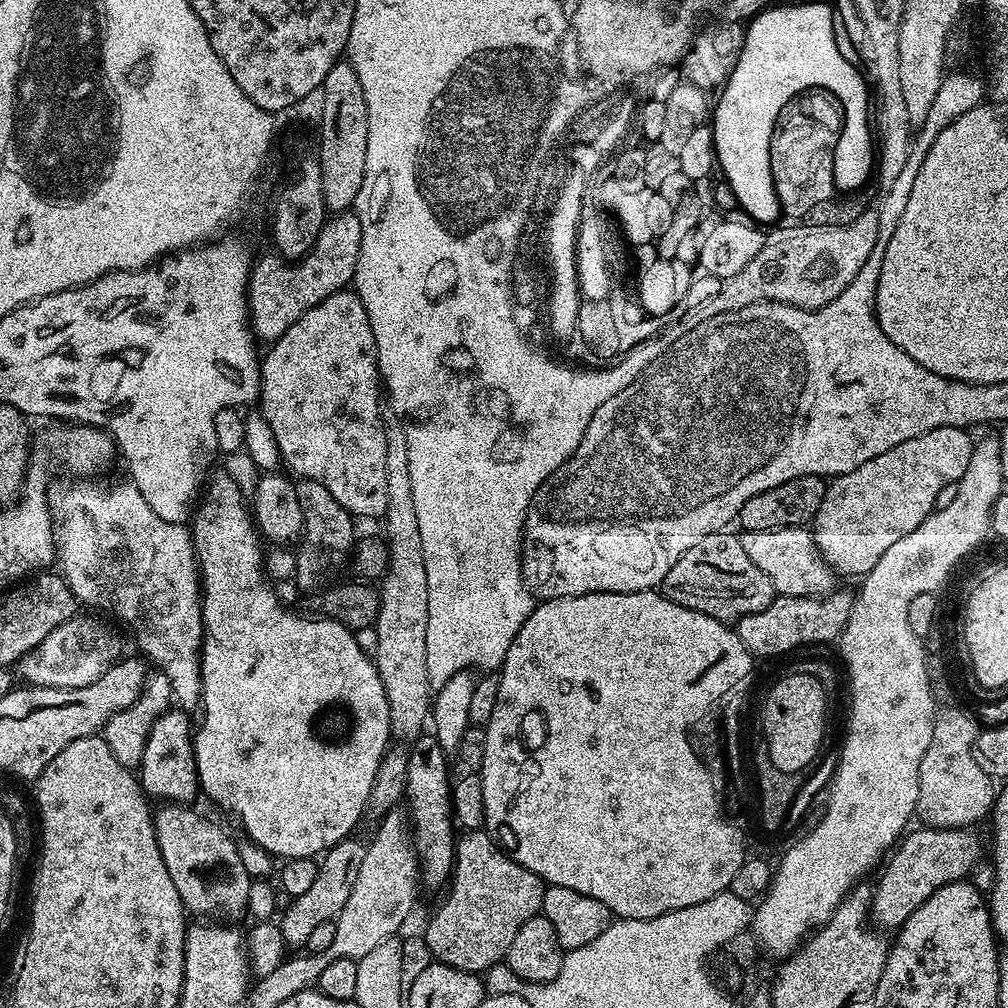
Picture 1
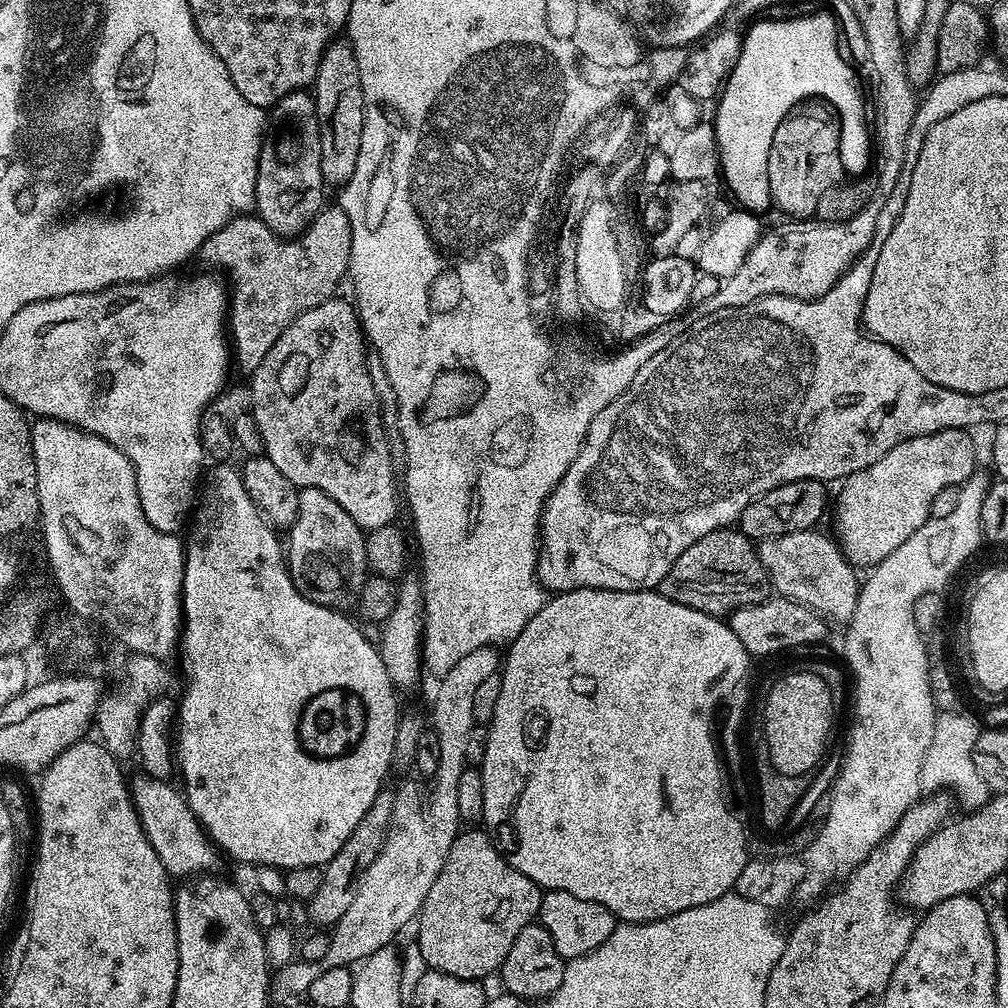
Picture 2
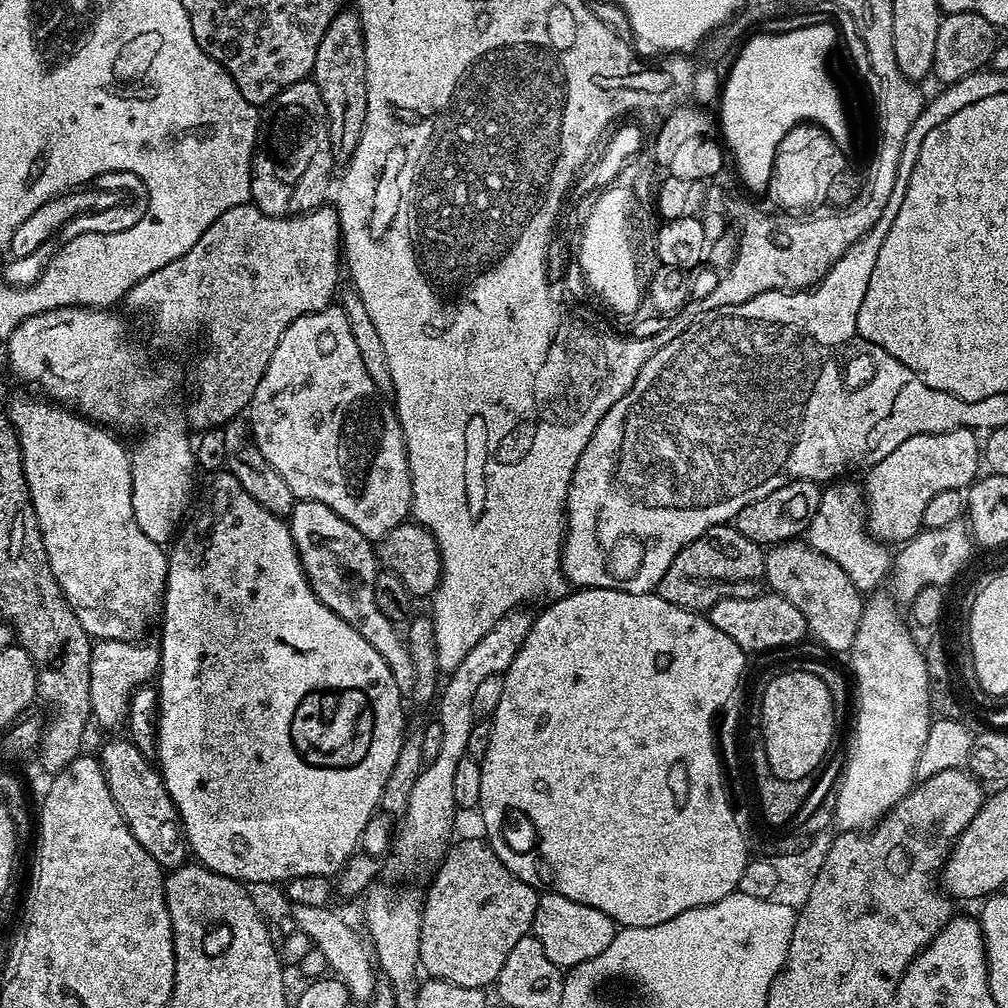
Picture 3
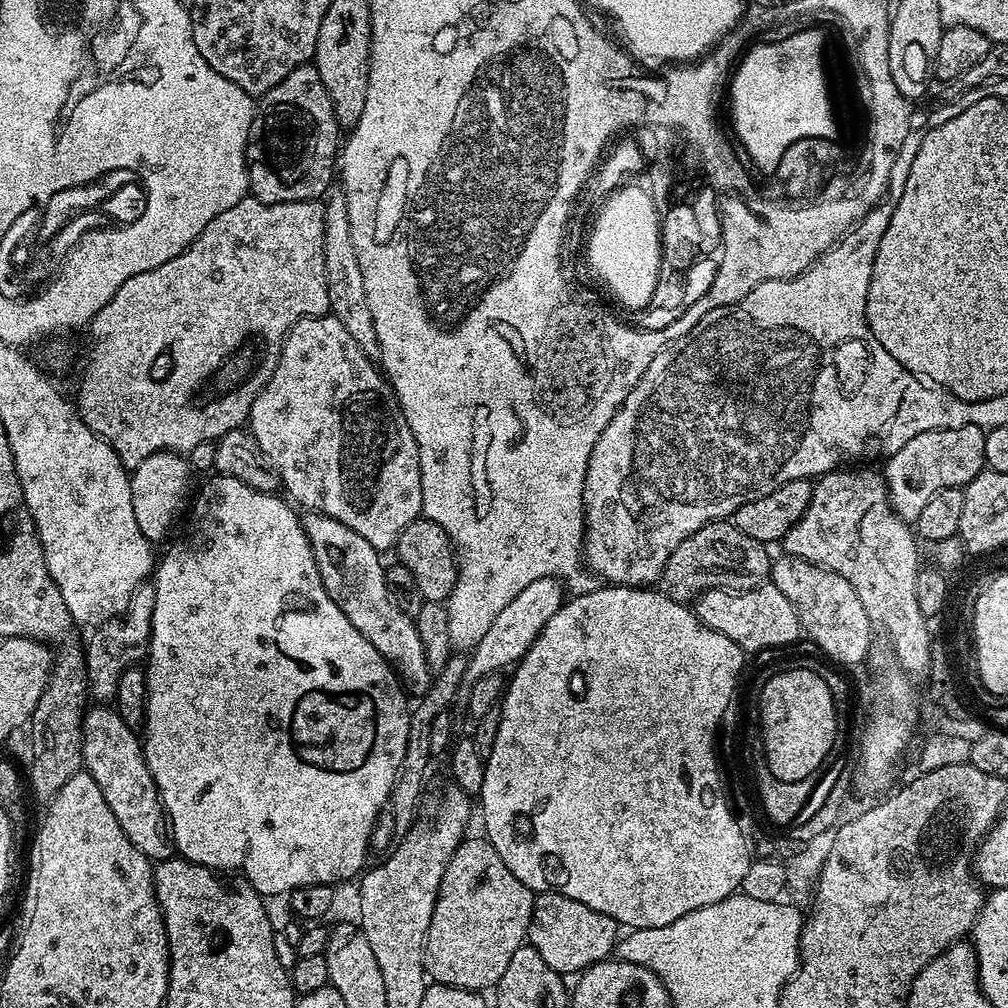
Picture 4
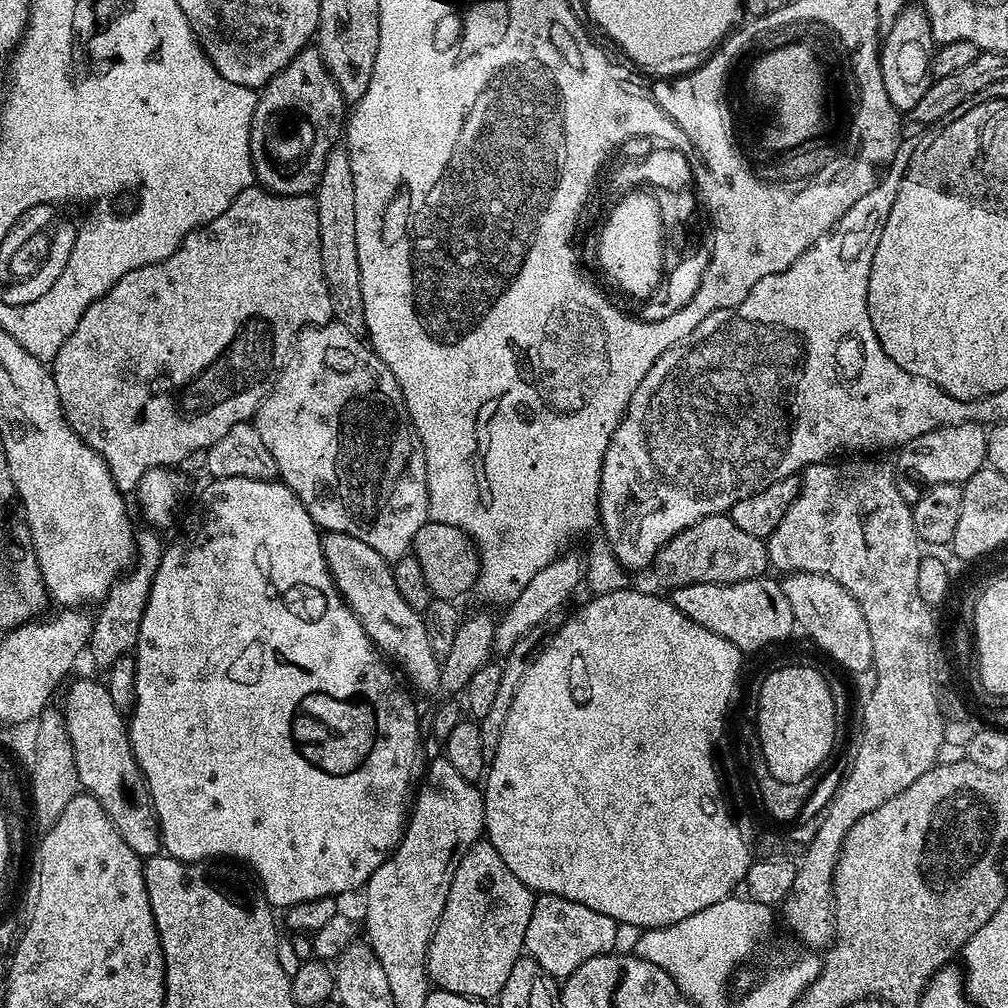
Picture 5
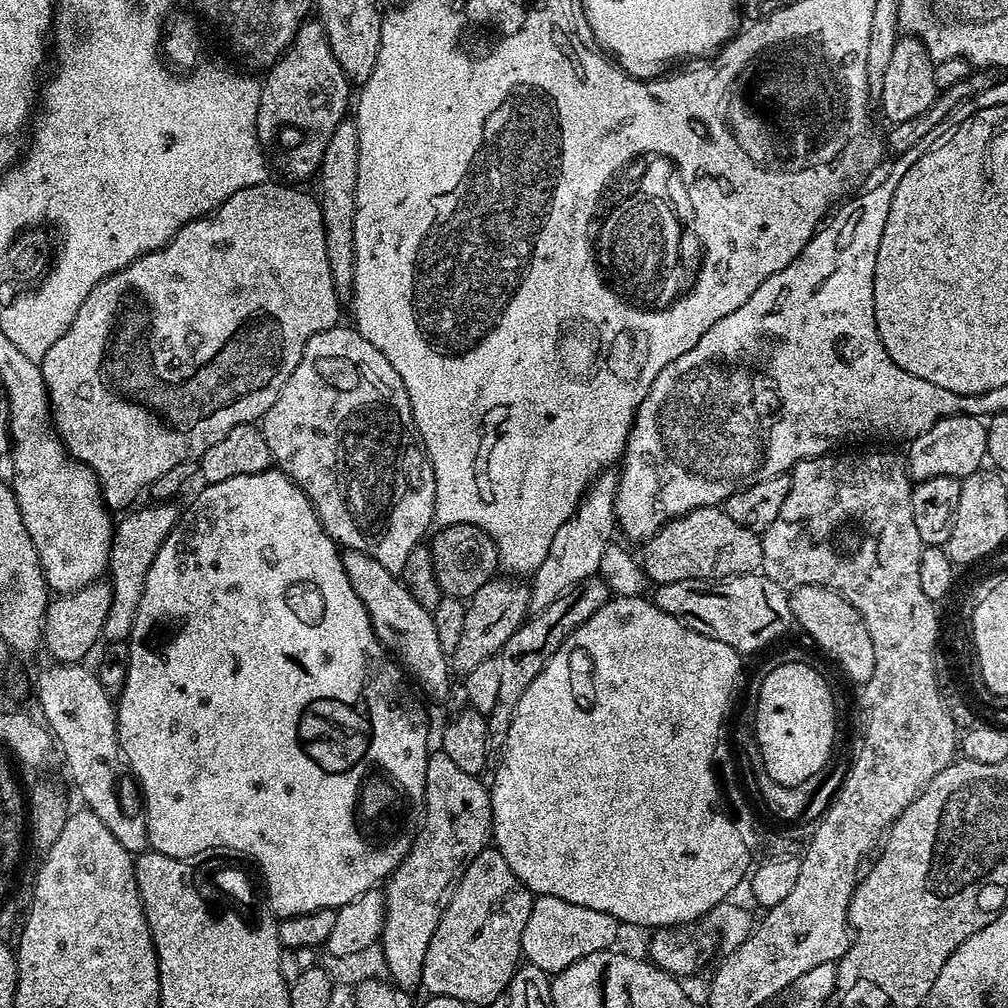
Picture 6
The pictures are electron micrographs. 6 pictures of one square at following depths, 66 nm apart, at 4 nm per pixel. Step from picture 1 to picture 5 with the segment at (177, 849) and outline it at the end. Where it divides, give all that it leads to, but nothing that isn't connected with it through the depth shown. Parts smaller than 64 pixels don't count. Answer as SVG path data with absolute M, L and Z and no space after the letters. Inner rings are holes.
M76 680L68 688L62 703L66 730L70 734L70 746L74 746L74 766L80 779L80 788L87 795L95 796L97 802L106 810L110 822L122 834L122 842L142 858L157 855L161 851L160 826L156 823L156 811L152 809L152 796L148 793L148 783L140 773L138 762L132 753L125 713L110 702L110 694L103 683L96 680Z

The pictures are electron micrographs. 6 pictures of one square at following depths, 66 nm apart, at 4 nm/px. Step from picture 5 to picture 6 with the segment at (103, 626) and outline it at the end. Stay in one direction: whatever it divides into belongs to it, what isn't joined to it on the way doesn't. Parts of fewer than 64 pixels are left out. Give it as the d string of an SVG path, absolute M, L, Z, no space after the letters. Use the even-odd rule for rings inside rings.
M152 502L149 503L149 508L140 508L137 512L129 511L127 514L129 516L119 517L118 523L115 525L113 538L112 538L112 553L108 559L108 572L110 573L110 583L112 585L112 601L110 602L110 614L106 614L106 622L104 626L103 639L108 642L124 642L131 637L132 627L134 626L134 618L138 614L138 602L142 602L142 590L146 586L146 574L150 574L150 566L154 566L154 558L158 558L158 550L162 546L162 542L167 538L171 532L176 528L176 525L180 522L180 517L182 515L181 509L175 508L175 503L172 502Z

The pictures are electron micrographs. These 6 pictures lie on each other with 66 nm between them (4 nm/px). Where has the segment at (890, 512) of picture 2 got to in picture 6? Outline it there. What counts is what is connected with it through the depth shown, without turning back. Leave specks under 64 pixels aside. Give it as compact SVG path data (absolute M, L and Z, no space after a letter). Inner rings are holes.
M944 416L926 434L915 436L907 445L906 463L909 477L919 482L935 476L963 478L981 471L988 455L988 430L978 416Z

